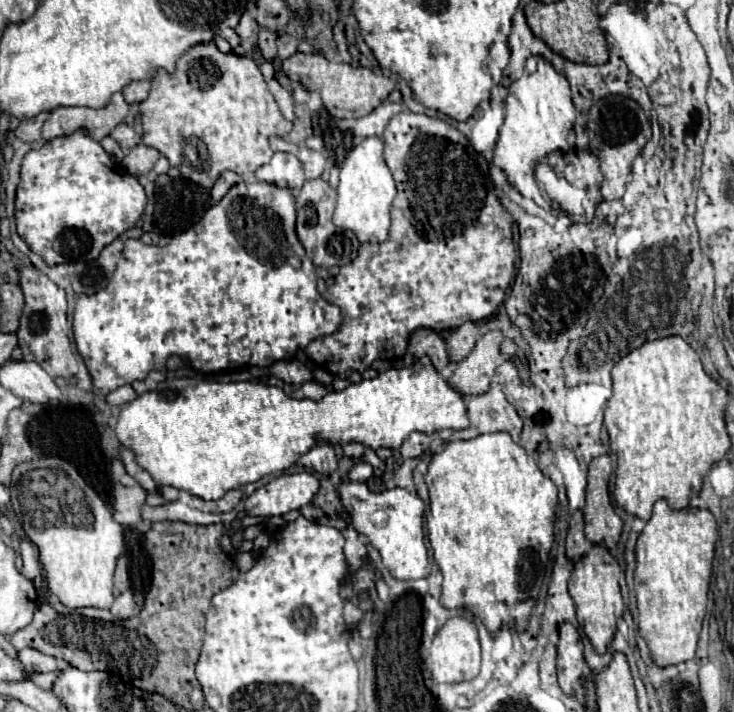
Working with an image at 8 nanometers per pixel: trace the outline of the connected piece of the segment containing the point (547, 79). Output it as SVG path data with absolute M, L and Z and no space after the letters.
M531 56L525 62L523 76L511 84L507 96L505 122L499 130L493 162L507 174L509 182L525 196L545 206L541 190L535 182L535 166L539 158L553 150L571 150L571 130L575 122L575 108L571 102L569 82L543 56Z

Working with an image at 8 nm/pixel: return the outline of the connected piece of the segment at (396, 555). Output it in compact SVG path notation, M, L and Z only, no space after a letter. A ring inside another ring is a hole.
M341 480L337 486L337 494L351 516L351 526L367 536L369 544L379 550L383 564L391 570L391 574L399 580L417 580L427 578L431 572L425 534L423 534L423 512L425 504L419 496L409 494L403 488L389 488L381 494L373 494L367 484L351 484L349 480Z

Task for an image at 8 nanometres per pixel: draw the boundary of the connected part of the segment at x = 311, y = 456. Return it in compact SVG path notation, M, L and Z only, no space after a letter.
M317 438L317 444L305 456L301 456L299 462L301 462L301 466L311 468L315 472L323 472L323 474L329 474L329 472L337 470L335 450L329 442L325 442L321 438Z

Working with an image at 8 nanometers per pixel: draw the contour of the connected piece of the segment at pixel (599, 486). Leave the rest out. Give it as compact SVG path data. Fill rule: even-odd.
M607 454L595 458L589 464L587 504L583 508L587 540L605 546L609 550L615 548L623 530L623 522L611 506L611 496L609 496L611 470L613 470L613 462Z

